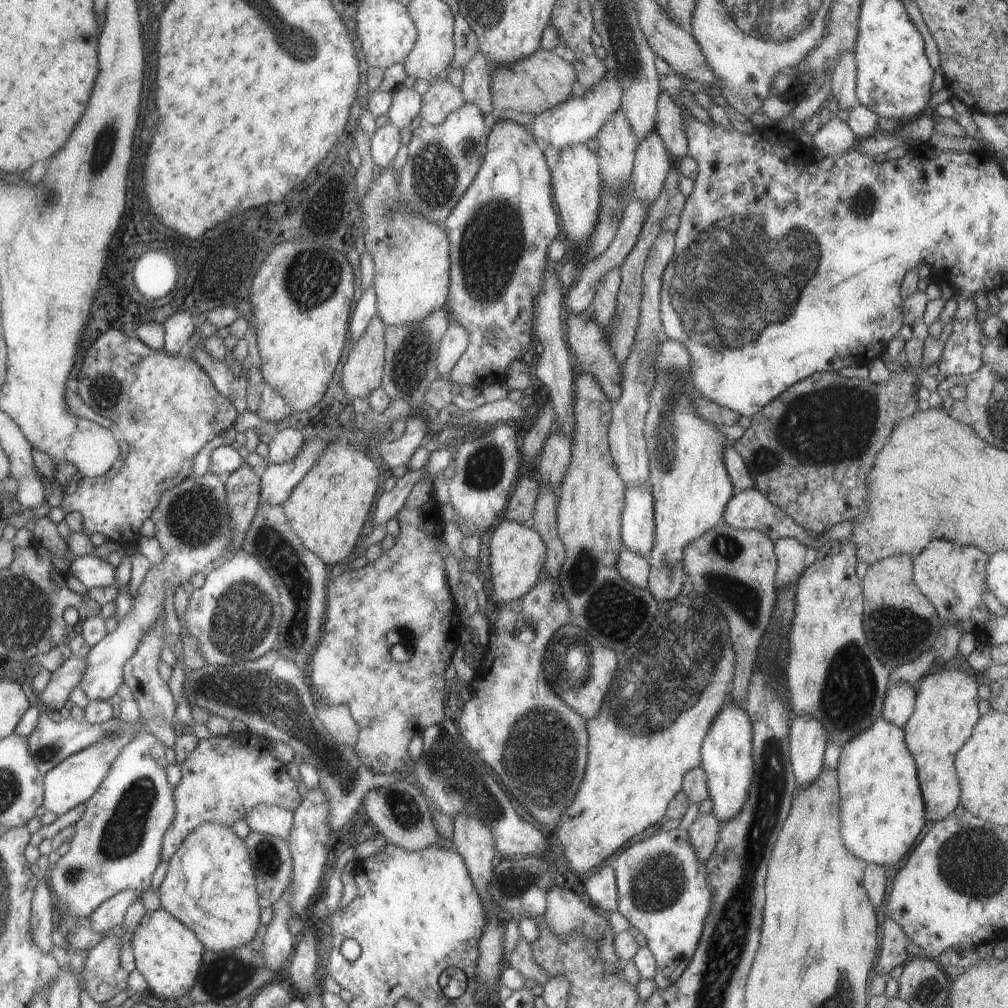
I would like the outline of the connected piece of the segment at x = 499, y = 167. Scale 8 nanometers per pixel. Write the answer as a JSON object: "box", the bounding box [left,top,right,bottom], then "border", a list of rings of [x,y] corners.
{"box":[444,120,561,391],"border":[[[500,120],[496,121],[494,127],[489,132],[487,137],[487,152],[484,156],[480,171],[477,173],[476,178],[466,193],[460,198],[456,207],[452,210],[452,214],[448,216],[444,227],[446,230],[446,236],[448,236],[450,244],[450,268],[451,268],[451,284],[449,287],[449,296],[445,305],[446,312],[449,314],[451,320],[456,320],[460,326],[466,332],[468,332],[468,347],[460,360],[456,362],[454,368],[450,374],[450,380],[457,385],[467,385],[480,391],[484,386],[489,386],[494,383],[500,383],[506,381],[506,372],[512,363],[522,358],[526,352],[532,350],[535,347],[536,332],[534,332],[534,306],[536,306],[536,296],[544,284],[544,272],[548,270],[548,246],[558,238],[561,234],[560,226],[558,226],[558,214],[554,212],[554,204],[552,204],[552,176],[548,168],[546,158],[543,154],[543,148],[534,142],[534,136],[532,132],[514,122],[514,120]]]}

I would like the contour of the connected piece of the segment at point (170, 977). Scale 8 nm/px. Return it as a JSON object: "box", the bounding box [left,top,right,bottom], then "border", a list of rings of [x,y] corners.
{"box":[131,907,207,1002],"border":[[[160,907],[154,912],[148,910],[142,916],[131,942],[136,969],[148,982],[149,992],[155,997],[170,1002],[188,995],[192,986],[196,984],[200,966],[202,966],[202,956],[207,950],[190,928]]]}

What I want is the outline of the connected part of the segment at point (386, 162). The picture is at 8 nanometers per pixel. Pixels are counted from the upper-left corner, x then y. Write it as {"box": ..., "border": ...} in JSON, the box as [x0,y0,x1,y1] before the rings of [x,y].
{"box":[371,123,402,170],"border":[[[388,123],[383,128],[378,128],[371,138],[373,162],[380,167],[380,170],[386,170],[388,166],[393,164],[401,146],[402,140],[398,126]]]}

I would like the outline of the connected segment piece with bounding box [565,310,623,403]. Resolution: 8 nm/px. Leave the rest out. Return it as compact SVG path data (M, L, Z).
M572 310L568 311L565 317L565 323L568 327L566 336L568 336L568 346L573 358L578 360L579 372L590 372L592 376L596 376L598 384L602 391L608 396L608 399L616 403L622 396L621 388L622 376L620 376L620 366L614 360L612 350L610 350L606 332L592 320L586 320L584 314L572 314Z

